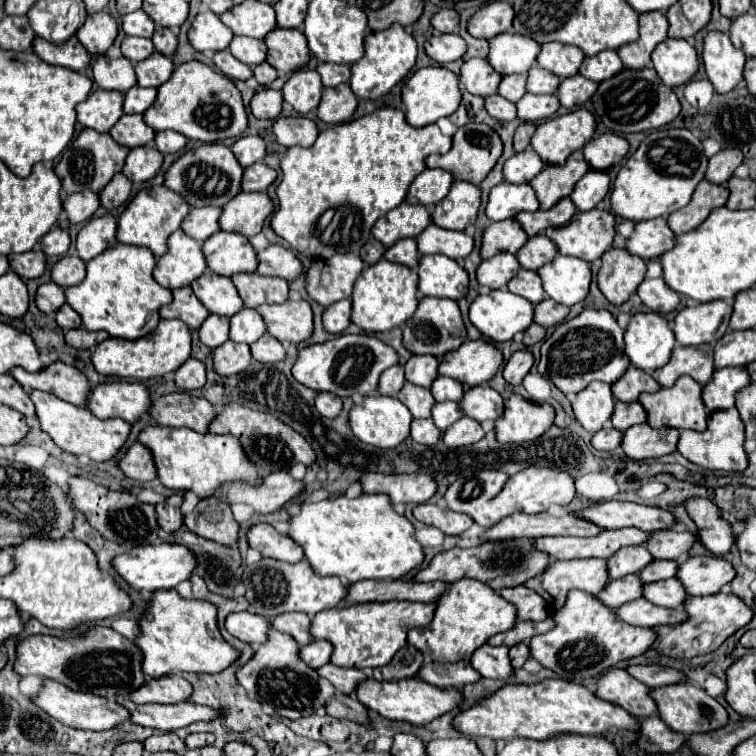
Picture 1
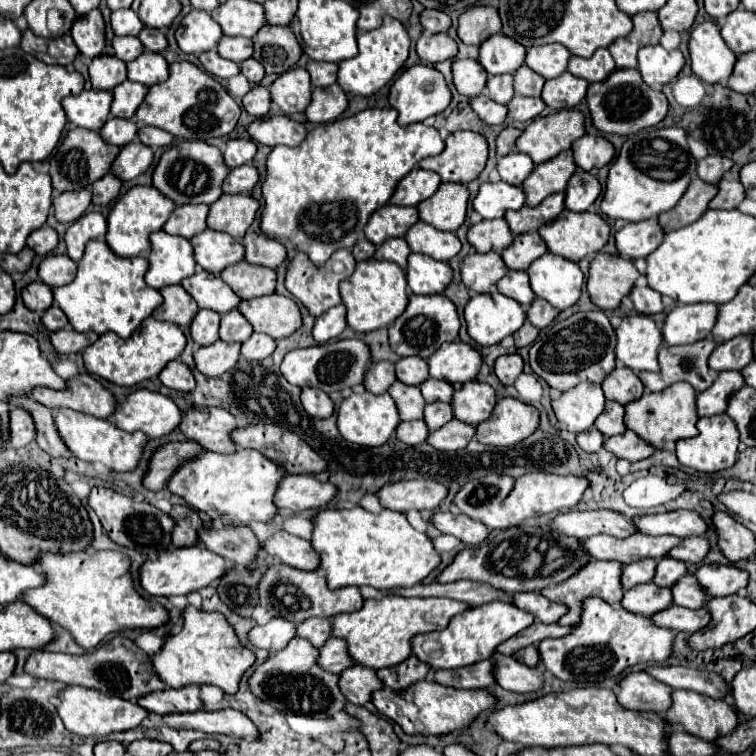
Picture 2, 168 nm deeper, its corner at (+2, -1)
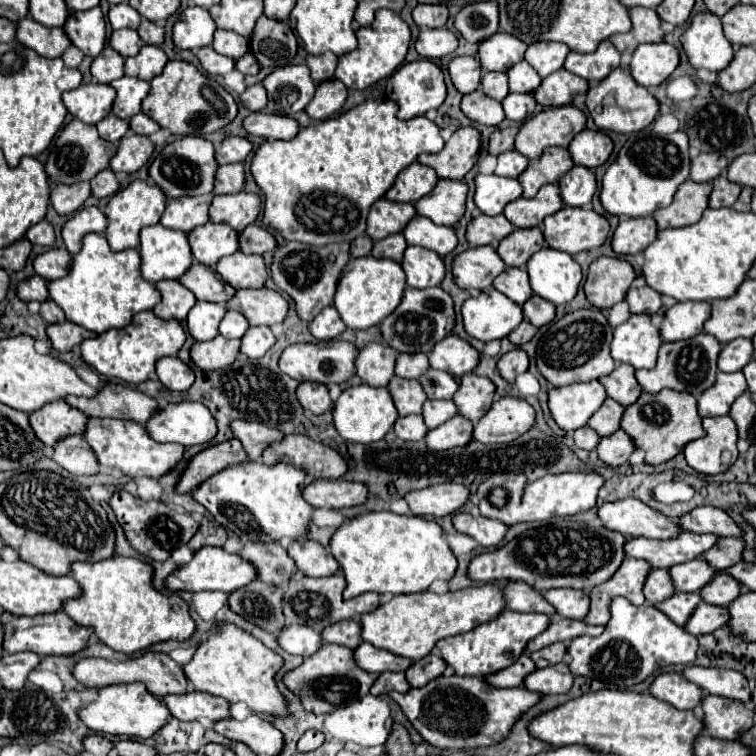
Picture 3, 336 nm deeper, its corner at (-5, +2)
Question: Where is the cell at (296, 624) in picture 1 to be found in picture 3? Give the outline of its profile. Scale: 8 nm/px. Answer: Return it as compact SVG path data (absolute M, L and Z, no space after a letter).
M342 620L338 624L332 624L330 628L324 628L322 638L324 642L334 642L354 650L362 642L360 634L362 634L362 624L358 620Z

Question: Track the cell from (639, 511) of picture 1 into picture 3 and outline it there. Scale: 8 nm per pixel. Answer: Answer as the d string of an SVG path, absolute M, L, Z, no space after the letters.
M700 506L680 518L682 530L696 532L696 534L716 534L716 536L734 536L738 538L742 530L738 524L720 508L714 506Z

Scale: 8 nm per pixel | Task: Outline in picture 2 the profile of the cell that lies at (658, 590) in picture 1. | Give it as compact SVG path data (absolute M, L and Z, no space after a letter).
M683 575L679 579L679 583L675 583L671 587L673 593L673 605L681 605L681 607L689 607L689 609L701 609L705 605L705 601L709 599L699 583L693 579L693 575Z

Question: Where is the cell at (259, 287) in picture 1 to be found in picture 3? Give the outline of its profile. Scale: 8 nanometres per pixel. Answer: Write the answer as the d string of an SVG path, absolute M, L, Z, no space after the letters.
M240 250L218 260L216 272L236 290L240 290L240 288L262 288L266 278L268 278L262 256L258 256L258 254L248 256L248 254L242 254Z

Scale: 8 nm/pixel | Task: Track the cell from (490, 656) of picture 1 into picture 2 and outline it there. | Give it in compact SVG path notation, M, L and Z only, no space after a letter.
M493 653L491 661L495 663L493 667L493 677L495 683L507 691L515 691L515 693L529 693L529 691L537 691L543 683L543 673L537 673L535 669L529 669L527 665L521 665L519 661L515 661L513 657L501 655L501 653Z

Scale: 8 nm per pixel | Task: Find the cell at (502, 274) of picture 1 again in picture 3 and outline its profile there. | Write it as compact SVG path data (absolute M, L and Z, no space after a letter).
M476 246L460 252L452 262L452 276L456 286L470 290L484 290L492 284L492 280L502 274L506 264L492 246Z

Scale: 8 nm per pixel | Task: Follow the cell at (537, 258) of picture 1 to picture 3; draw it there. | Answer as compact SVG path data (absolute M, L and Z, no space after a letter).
M516 228L504 240L500 240L496 252L506 266L524 268L534 252L544 246L544 236L540 228Z

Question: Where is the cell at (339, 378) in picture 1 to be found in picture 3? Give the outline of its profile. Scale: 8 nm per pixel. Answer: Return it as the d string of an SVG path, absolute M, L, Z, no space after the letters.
M330 340L330 342L316 342L316 344L292 344L288 346L282 356L280 356L280 370L288 374L290 378L304 382L320 382L320 384L342 384L348 382L356 372L354 372L354 356L358 354L358 348L350 342L342 340Z

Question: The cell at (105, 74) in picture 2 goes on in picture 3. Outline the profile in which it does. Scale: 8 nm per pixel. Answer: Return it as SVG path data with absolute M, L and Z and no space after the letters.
M106 46L92 62L92 68L90 68L92 76L96 82L102 82L102 84L110 84L112 80L118 80L124 76L124 58L114 52L110 46Z

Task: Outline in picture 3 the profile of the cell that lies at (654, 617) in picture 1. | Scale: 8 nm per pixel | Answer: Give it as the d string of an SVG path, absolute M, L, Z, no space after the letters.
M700 602L698 608L694 610L694 616L690 616L690 620L686 622L686 630L694 636L710 634L710 632L726 626L728 620L730 620L728 608Z

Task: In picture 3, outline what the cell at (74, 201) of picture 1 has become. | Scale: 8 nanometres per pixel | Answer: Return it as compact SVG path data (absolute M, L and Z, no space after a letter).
M56 184L50 192L50 202L58 214L74 214L90 196L90 184Z

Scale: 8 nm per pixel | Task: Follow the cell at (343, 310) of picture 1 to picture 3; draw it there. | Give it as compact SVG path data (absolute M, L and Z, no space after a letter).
M328 306L324 308L312 322L310 322L310 334L314 338L322 338L322 340L332 340L336 336L340 336L346 330L346 326L342 324L338 310Z

